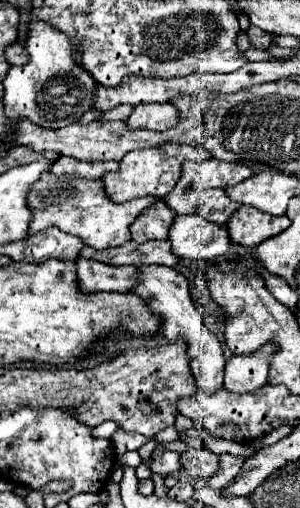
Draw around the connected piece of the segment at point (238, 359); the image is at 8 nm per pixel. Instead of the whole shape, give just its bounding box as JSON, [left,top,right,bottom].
[225,352,269,394]

